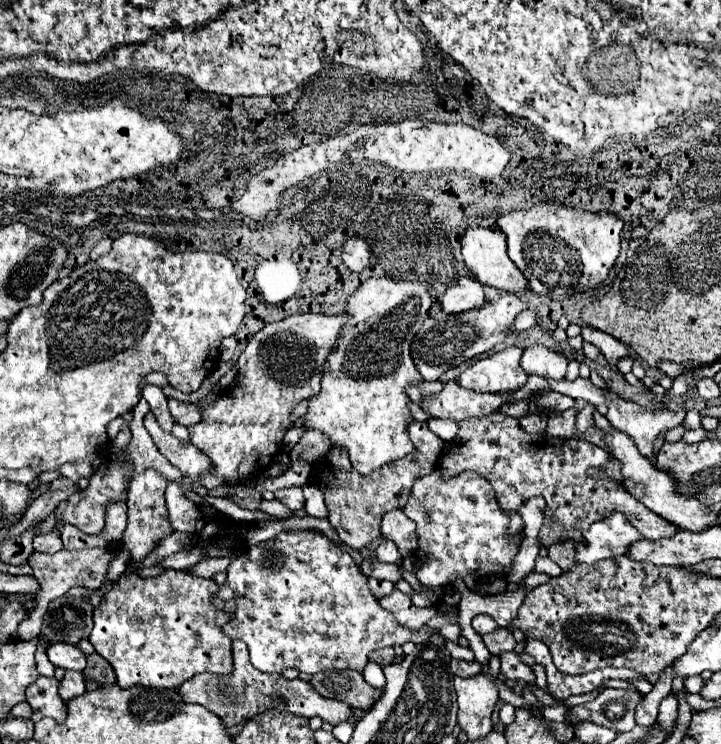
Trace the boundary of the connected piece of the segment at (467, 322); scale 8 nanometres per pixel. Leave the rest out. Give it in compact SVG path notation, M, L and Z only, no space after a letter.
M502 292L496 300L486 300L480 308L448 314L444 318L428 318L424 320L420 332L416 332L410 352L412 360L422 374L424 380L440 380L440 376L450 370L452 366L458 366L460 362L466 362L474 356L480 356L488 350L492 350L496 344L504 342L508 334L512 332L514 318L528 308L528 302L522 296L516 296L512 292Z

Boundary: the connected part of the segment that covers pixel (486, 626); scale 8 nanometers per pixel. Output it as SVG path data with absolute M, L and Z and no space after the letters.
M478 614L478 616L472 620L472 628L474 628L478 634L488 634L488 632L496 630L498 624L496 624L490 616L486 616L486 614Z

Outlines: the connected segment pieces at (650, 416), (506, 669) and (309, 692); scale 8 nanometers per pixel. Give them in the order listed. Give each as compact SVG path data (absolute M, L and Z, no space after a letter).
M608 387L604 389L612 393L614 397L612 403L608 406L608 414L606 414L608 422L614 428L626 432L634 440L638 450L648 460L652 460L652 464L656 464L654 440L656 440L656 436L662 430L682 424L682 420L686 416L684 404L668 408L666 412L660 412L660 410L644 408L644 406L632 402L632 400L626 400L626 398L623 398Z
M514 652L502 654L500 660L502 660L502 674L504 674L506 680L524 680L528 684L536 682L534 672L530 670L530 666L526 666Z
M240 640L232 642L232 658L234 658L234 668L230 676L218 676L212 672L200 672L196 676L192 676L190 680L182 682L178 688L178 694L182 698L182 702L186 704L200 704L206 710L214 712L224 726L236 726L242 724L246 720L252 720L260 714L278 710L278 712L286 712L286 714L296 714L296 716L320 716L324 722L330 722L332 726L348 720L348 712L352 712L352 708L348 704L340 704L338 700L328 700L324 696L320 696L310 682L304 682L300 678L296 680L286 680L282 674L276 676L268 676L256 668L252 668L250 660L248 660L248 650L246 644Z

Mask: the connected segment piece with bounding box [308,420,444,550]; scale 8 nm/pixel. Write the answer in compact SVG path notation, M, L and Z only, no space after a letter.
M412 420L408 424L408 436L414 444L414 450L408 456L394 460L368 476L356 472L354 468L338 470L334 466L330 466L328 462L312 464L308 484L316 486L324 492L324 500L330 510L328 520L338 530L340 540L346 546L360 550L360 548L368 546L372 540L376 540L380 536L382 514L396 510L396 508L404 508L416 476L426 476L436 466L436 460L444 448L444 440L440 440L434 432L430 432L426 422L416 422L416 420Z

